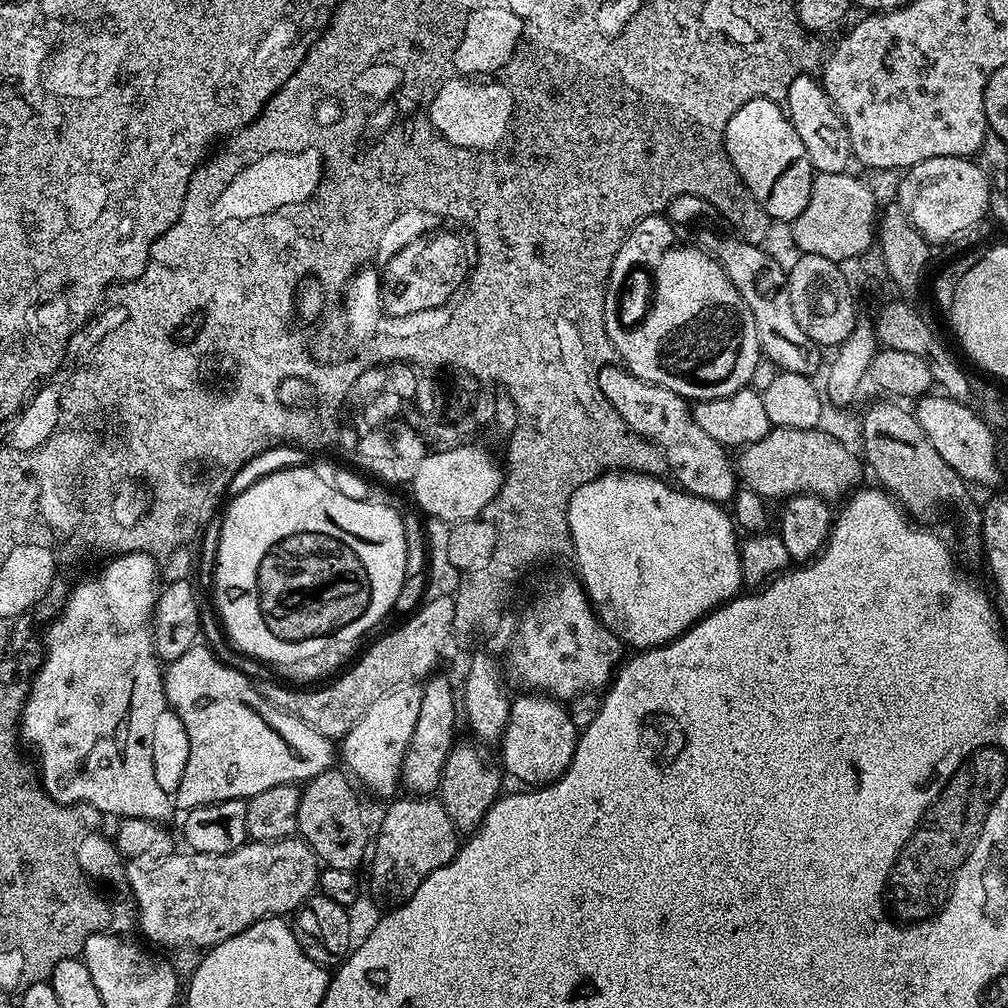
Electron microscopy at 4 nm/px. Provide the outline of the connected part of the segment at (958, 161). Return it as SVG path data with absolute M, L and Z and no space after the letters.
M966 156L926 158L926 162L918 162L901 176L904 177L895 199L929 245L947 245L960 230L985 219L990 195L989 173L975 159Z

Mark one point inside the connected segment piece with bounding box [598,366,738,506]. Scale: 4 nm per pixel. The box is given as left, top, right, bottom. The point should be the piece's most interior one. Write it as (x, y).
(702, 467)

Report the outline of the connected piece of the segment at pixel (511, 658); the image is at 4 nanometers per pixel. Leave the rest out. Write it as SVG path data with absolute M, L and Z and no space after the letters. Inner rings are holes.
M579 579L552 580L525 606L524 613L520 616L520 625L508 644L508 657L503 657L502 672L513 689L539 690L545 696L569 702L583 692L599 693L607 689L617 668L622 664L620 648L622 649L622 641L600 621Z

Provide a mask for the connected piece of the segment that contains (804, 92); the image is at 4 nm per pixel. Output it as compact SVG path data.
M808 75L796 76L794 82L790 82L788 87L786 108L790 113L792 125L798 130L802 138L802 146L806 146L806 154L817 173L848 172L850 168L848 163L853 163L854 157L846 126L823 83L817 77L815 80L814 77Z

